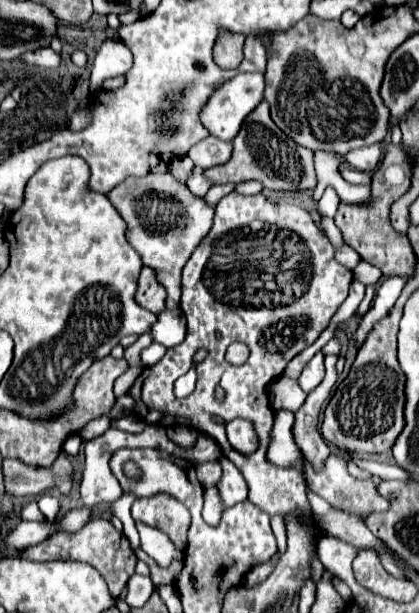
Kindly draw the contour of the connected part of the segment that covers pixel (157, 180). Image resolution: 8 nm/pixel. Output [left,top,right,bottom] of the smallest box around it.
[109,171,213,309]

